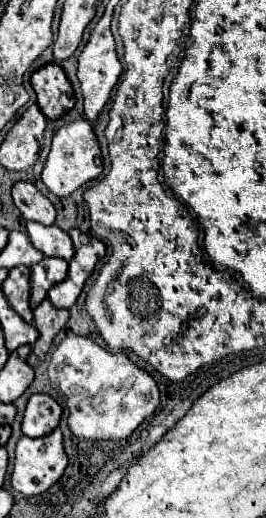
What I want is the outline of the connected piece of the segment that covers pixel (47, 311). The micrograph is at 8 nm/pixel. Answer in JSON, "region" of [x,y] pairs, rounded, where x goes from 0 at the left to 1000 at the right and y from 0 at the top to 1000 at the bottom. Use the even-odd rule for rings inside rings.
{"region":[[[165,577],[135,597],[128,597],[128,631],[150,639],[150,651],[135,654],[135,662],[120,666],[120,681],[105,685],[98,701],[113,708],[135,708],[173,678],[195,666],[195,654],[211,651],[211,643],[248,627],[256,620],[256,600],[248,597],[211,597],[180,577]]]}

